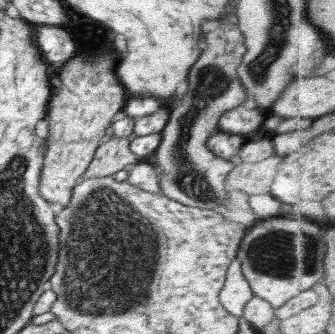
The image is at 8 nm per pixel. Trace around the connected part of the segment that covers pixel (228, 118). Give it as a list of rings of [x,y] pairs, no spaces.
[[[244,104],[223,114],[219,119],[218,128],[223,133],[248,136],[264,123],[267,115],[261,109],[249,108]]]

